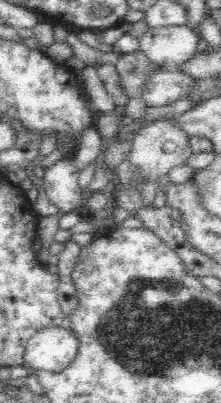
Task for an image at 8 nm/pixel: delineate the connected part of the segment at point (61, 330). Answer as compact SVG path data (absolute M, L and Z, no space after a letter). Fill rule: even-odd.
M65 323L45 326L27 342L23 366L36 370L65 370L79 353L82 340Z

